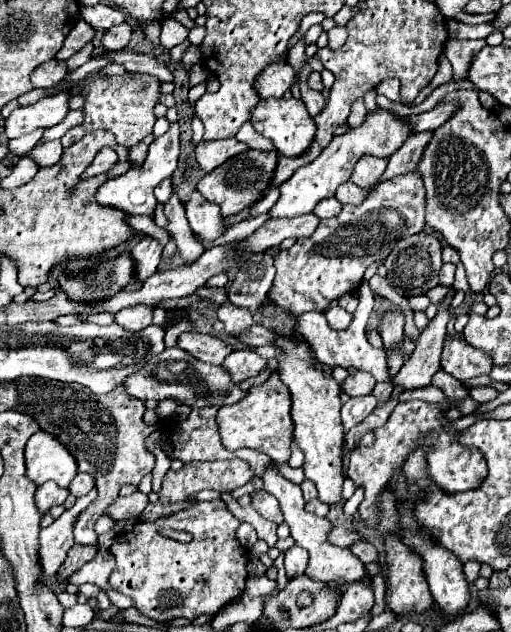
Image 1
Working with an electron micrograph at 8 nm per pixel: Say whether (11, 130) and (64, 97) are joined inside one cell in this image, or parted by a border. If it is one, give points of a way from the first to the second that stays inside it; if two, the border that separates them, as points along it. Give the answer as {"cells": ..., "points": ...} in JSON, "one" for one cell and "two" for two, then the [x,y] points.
{"cells":"one","points":[[13,120]]}

